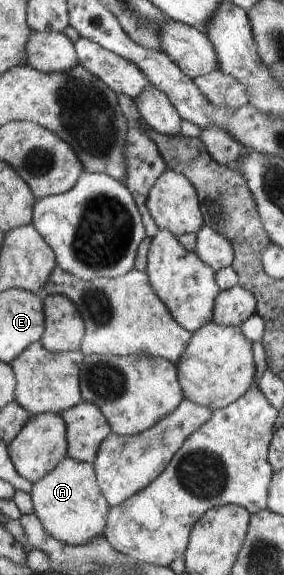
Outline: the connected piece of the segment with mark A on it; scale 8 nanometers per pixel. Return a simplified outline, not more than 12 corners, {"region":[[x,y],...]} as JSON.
{"region":[[63,458],[33,483],[34,514],[76,546],[111,506],[92,463]]}

